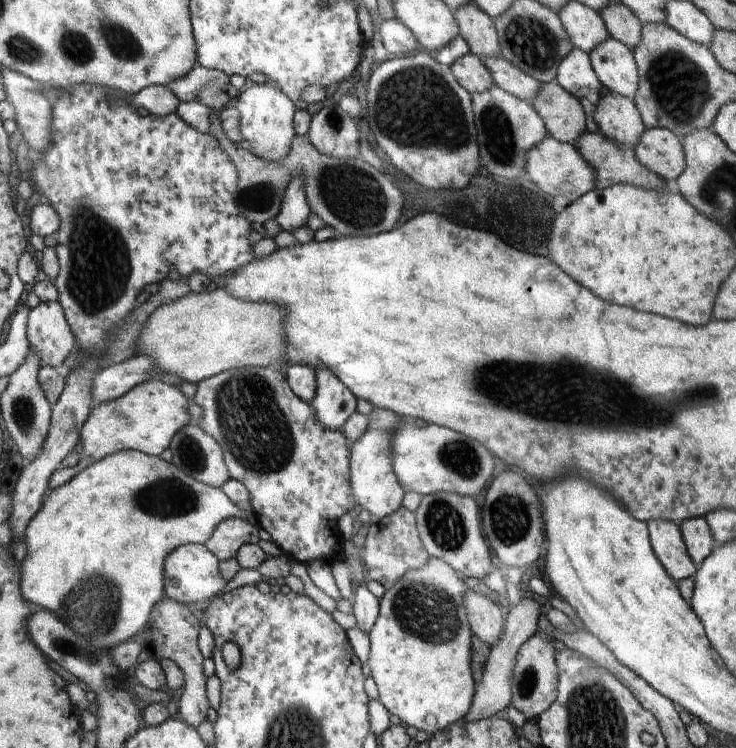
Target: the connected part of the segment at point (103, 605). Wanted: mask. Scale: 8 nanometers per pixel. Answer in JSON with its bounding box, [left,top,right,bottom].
[21,450,255,651]

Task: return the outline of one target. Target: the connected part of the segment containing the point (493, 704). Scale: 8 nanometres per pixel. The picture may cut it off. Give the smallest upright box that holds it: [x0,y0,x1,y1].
[463,599,541,722]

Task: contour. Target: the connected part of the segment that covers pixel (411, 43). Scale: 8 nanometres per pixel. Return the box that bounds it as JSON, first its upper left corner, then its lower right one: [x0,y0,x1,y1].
[380,18,419,54]

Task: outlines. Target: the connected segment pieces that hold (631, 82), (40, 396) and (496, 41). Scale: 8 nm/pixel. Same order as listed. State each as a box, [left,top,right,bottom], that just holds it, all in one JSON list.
[[589,36,640,100],[1,348,54,464],[454,1,502,59]]

